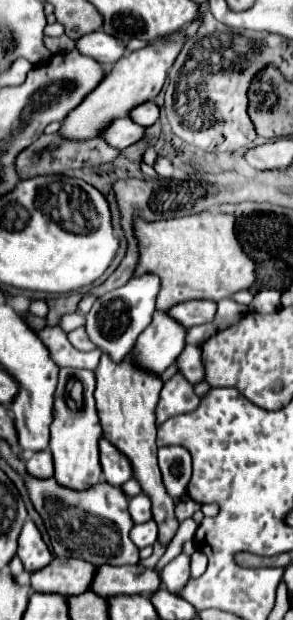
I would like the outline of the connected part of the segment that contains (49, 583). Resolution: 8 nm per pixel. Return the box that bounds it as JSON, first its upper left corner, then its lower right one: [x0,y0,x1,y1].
[31,557,97,595]

